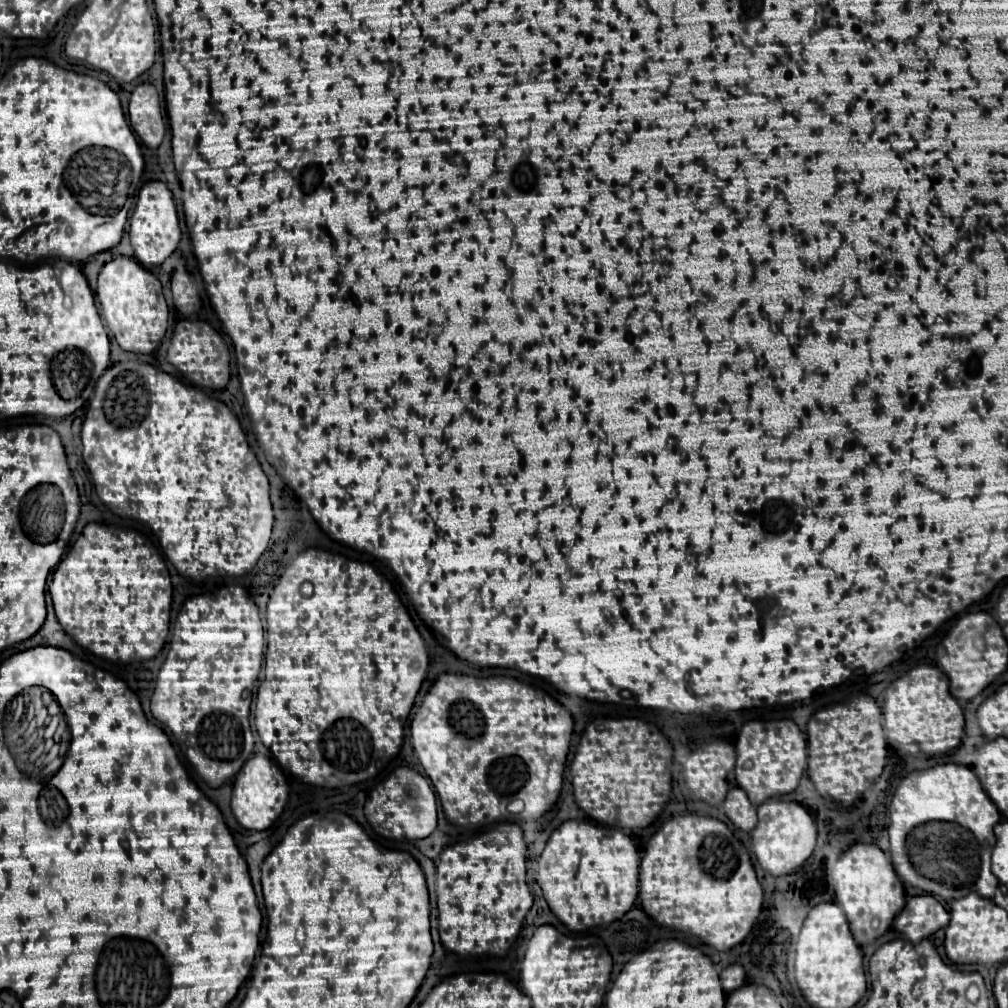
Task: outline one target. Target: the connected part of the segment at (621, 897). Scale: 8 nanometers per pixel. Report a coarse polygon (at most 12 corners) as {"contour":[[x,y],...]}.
{"contour":[[566,820],[538,860],[556,918],[584,932],[634,906],[640,851]]}

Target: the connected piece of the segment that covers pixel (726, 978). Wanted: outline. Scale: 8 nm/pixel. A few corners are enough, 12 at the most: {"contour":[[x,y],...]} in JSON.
{"contour":[[732,964],[722,970],[720,980],[726,992],[744,984],[744,968]]}

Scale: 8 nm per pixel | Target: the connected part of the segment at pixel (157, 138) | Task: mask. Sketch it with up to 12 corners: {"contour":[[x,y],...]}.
{"contour":[[150,83],[131,93],[132,130],[158,148],[166,126],[159,94]]}

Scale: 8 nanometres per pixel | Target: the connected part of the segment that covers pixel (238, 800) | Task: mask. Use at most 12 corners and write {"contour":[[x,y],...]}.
{"contour":[[254,756],[236,774],[232,814],[272,827],[288,802],[280,766]]}

